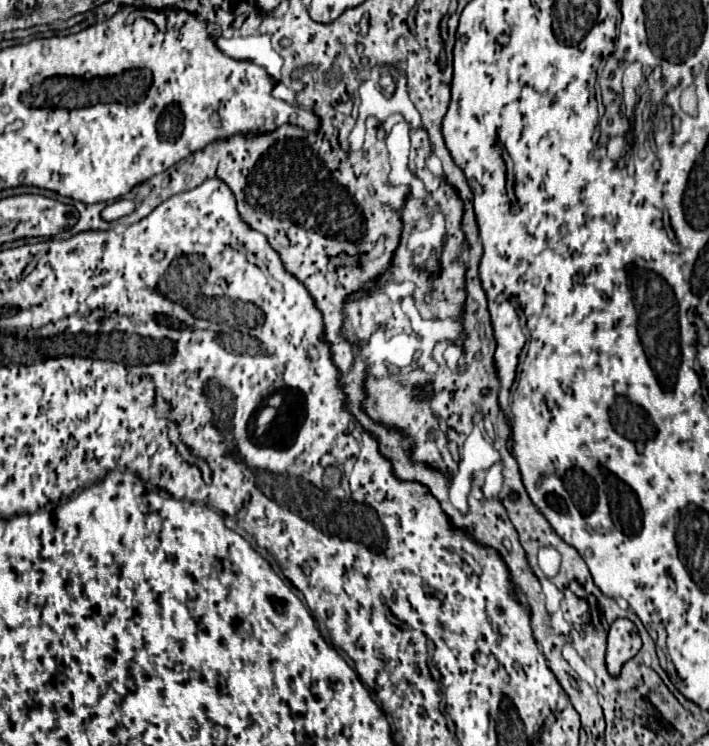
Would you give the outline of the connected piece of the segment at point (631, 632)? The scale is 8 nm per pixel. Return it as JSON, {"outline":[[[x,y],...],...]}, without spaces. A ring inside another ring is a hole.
{"outline":[[[618,618],[610,626],[608,632],[608,652],[606,652],[606,666],[612,676],[620,674],[624,662],[634,658],[642,648],[642,640],[638,628],[628,618]]]}

